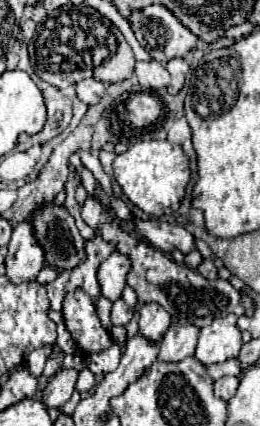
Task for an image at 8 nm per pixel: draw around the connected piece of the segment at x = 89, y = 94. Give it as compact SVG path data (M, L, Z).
M86 78L76 84L76 94L84 104L92 106L92 104L100 102L100 98L104 96L104 84L94 78Z

